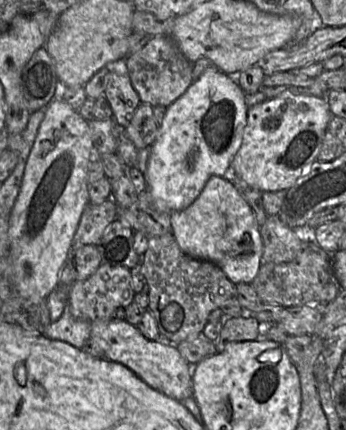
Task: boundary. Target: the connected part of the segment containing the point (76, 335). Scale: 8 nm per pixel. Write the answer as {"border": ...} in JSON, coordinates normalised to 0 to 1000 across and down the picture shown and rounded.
{"border":[[[191,700],[173,740],[145,751],[124,779],[142,788],[182,793],[237,812],[243,800],[260,788],[263,751],[211,737],[199,705]]]}

